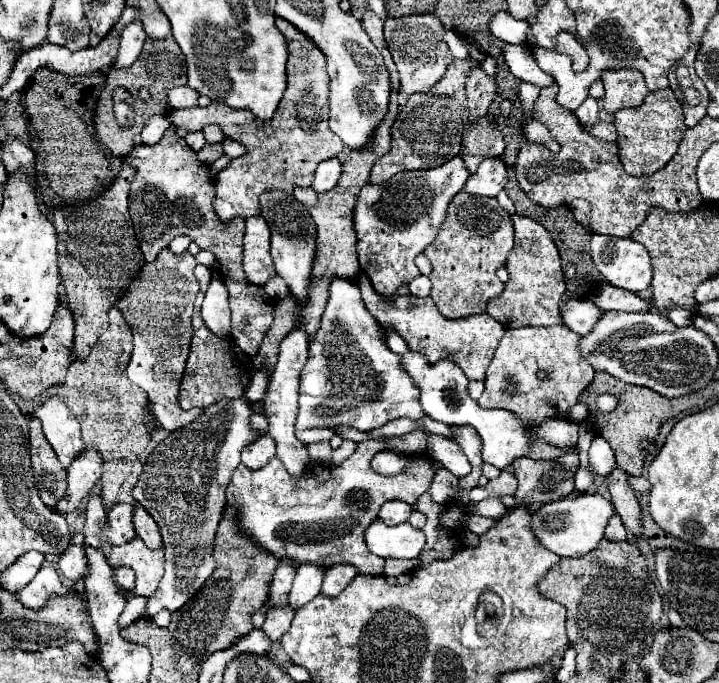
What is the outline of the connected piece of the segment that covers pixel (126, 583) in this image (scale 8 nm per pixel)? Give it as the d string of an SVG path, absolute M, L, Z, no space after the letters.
M118 569L118 571L114 571L114 579L126 593L134 595L134 573L132 573L132 569Z

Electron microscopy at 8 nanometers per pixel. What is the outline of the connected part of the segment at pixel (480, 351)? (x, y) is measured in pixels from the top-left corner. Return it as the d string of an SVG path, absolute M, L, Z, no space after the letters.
M364 273L358 275L356 285L362 293L366 309L380 321L380 325L394 329L408 343L410 349L424 351L424 355L430 361L448 357L456 361L470 379L486 377L486 369L492 361L492 355L506 331L506 327L498 323L494 317L490 317L488 313L478 313L478 315L464 317L464 319L448 319L436 309L432 297L416 297L410 293L400 295L394 301L390 301L388 297L376 293L376 289L368 281L368 275Z

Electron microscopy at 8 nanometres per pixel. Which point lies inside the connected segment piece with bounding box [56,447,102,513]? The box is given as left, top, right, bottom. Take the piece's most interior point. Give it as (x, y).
(82, 476)

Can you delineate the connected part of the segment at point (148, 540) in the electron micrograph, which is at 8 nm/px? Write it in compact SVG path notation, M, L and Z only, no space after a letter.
M142 505L134 507L132 521L134 521L134 527L136 527L136 535L146 543L146 547L150 547L150 549L160 549L162 547L160 529Z

